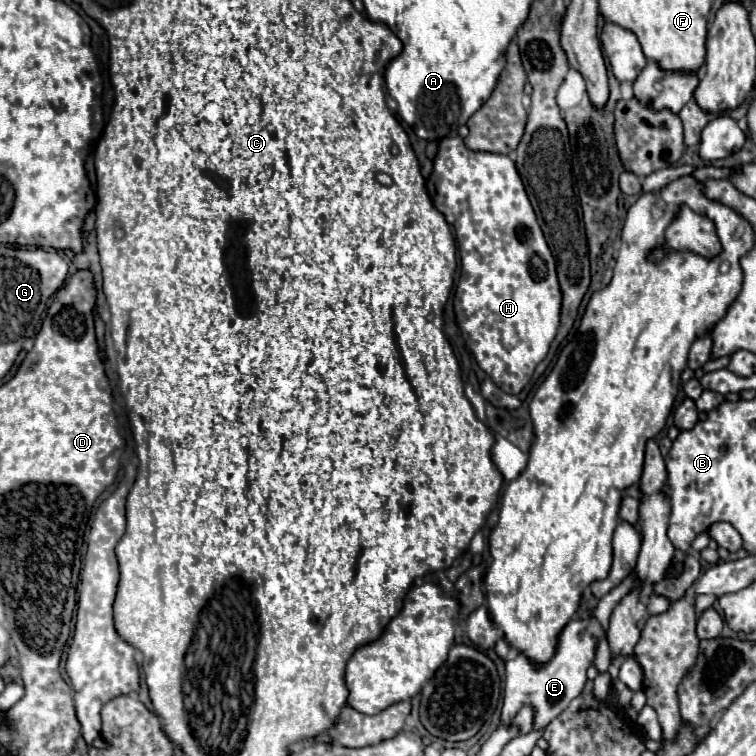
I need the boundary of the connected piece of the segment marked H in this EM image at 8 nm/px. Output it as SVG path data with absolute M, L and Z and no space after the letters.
M460 136L444 138L440 140L434 170L426 188L434 206L456 230L462 272L454 292L454 312L462 338L474 354L478 366L494 380L494 384L508 394L518 394L530 382L534 368L544 360L550 342L556 336L562 292L554 256L544 240L514 162L502 154L472 152L464 146Z

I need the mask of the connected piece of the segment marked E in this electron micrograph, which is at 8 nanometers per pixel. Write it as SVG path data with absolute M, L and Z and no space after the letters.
M588 614L580 620L572 620L564 626L564 630L558 634L556 652L548 662L536 664L530 658L526 658L522 652L518 652L516 658L510 658L506 662L504 702L502 702L502 712L500 712L498 724L510 726L522 706L530 706L534 710L532 730L542 730L556 716L560 716L568 708L568 704L582 692L582 688L586 684L586 670L594 662L598 640L602 636L604 636L604 630L600 628L600 622L594 618L594 614Z

